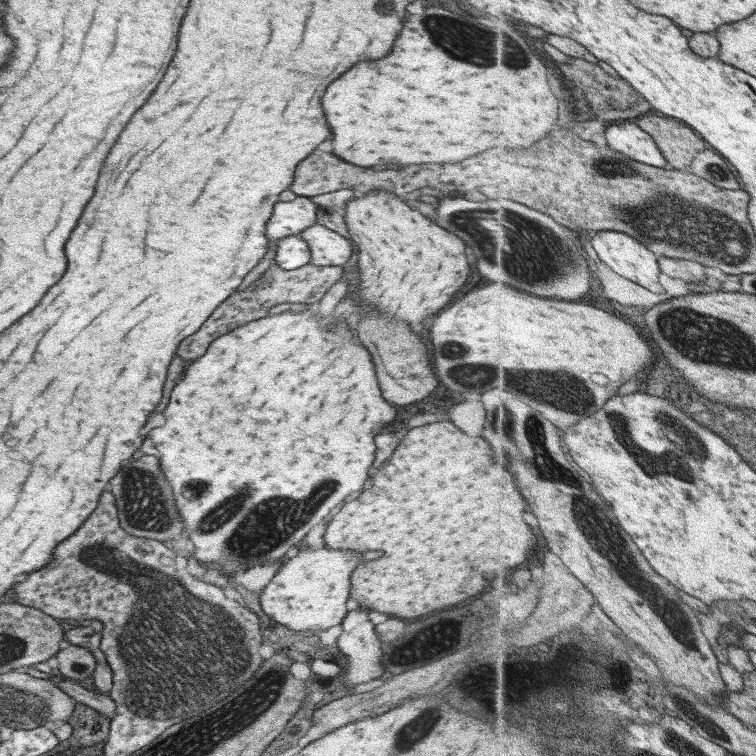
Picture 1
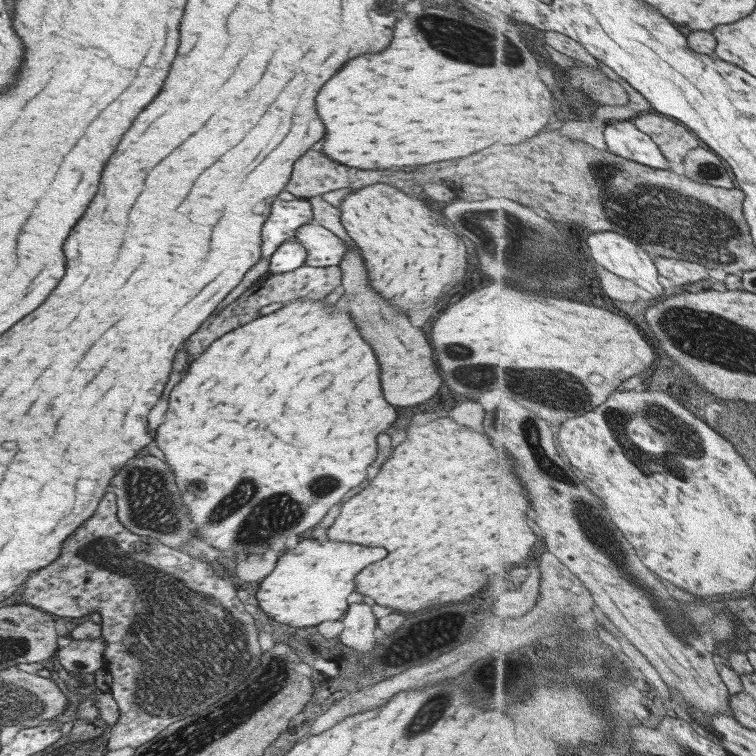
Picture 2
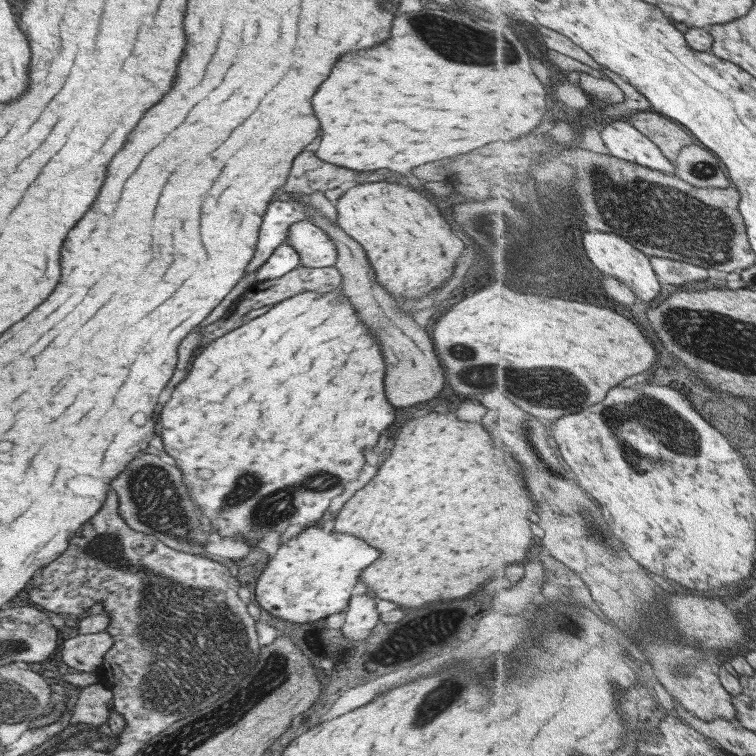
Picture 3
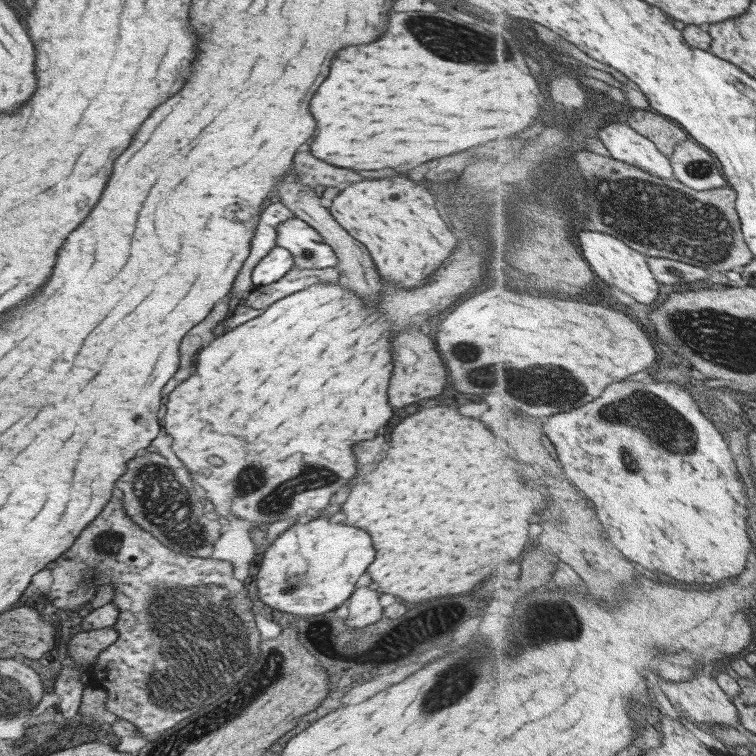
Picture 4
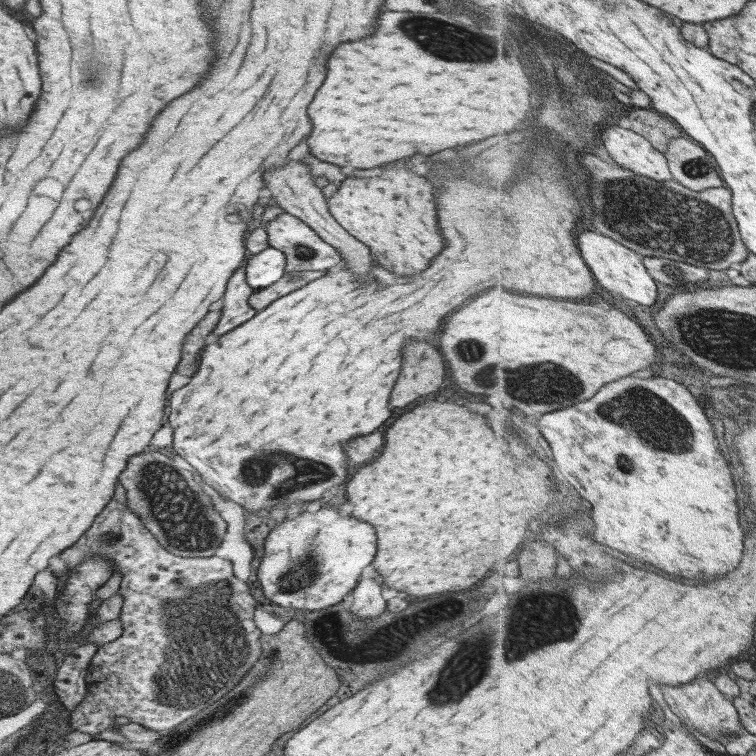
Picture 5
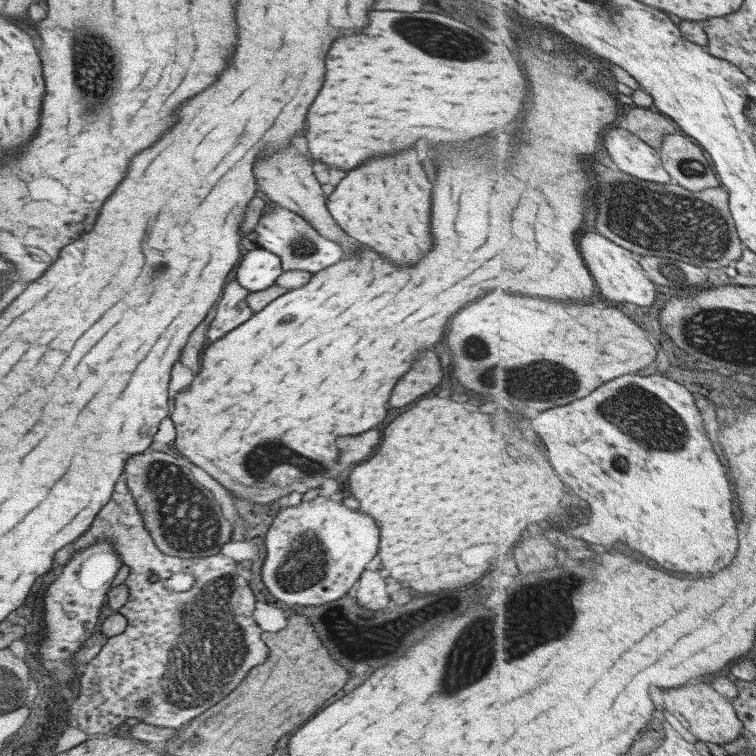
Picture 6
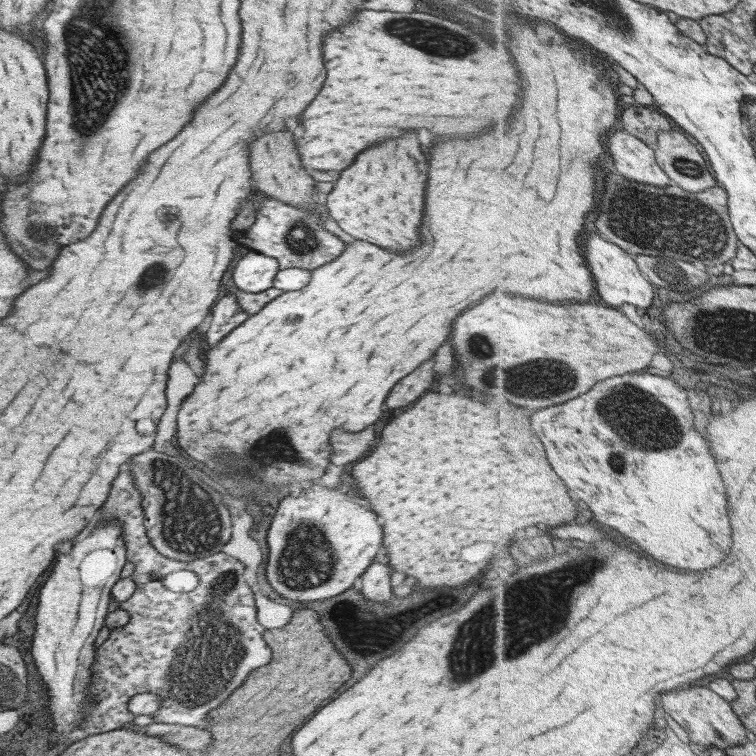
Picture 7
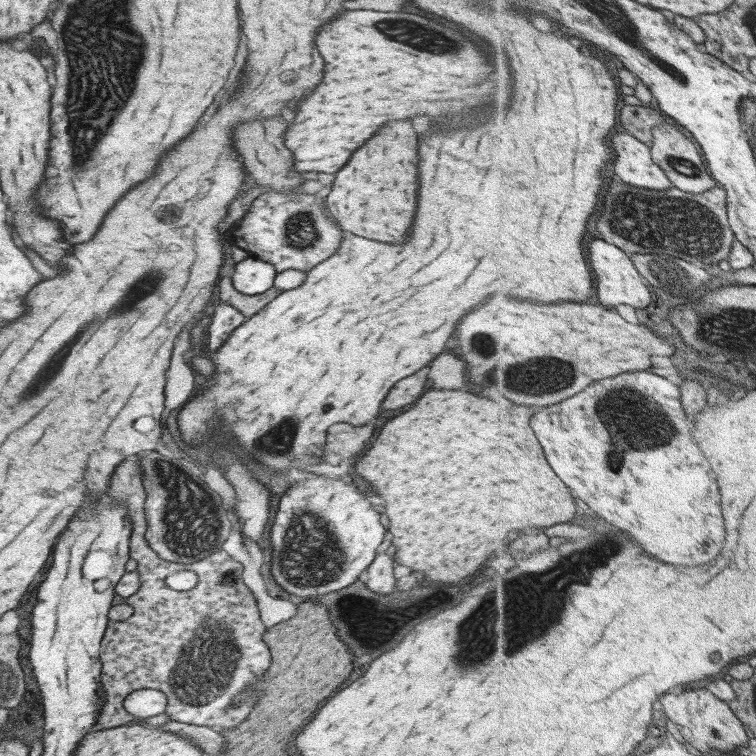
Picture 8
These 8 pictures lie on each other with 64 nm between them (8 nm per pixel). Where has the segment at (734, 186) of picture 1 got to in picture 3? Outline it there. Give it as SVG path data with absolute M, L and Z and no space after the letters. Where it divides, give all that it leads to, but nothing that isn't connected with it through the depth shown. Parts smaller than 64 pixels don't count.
M698 141L681 149L675 160L676 174L697 188L727 188L733 186L730 172L717 155Z

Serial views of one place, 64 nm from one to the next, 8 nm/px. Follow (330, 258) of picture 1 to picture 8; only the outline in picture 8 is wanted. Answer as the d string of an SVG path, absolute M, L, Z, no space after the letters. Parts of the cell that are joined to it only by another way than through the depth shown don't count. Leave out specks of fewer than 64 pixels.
M264 192L253 200L240 221L239 225L225 232L226 241L248 252L248 256L269 262L276 273L285 270L306 273L335 254L344 235L335 220L323 216L323 210L315 202L315 196L305 192Z

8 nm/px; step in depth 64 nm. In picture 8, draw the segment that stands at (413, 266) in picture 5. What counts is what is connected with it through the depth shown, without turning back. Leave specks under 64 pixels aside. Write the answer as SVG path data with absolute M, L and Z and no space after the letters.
M393 120L379 128L365 144L361 144L351 158L334 172L330 192L325 197L324 206L333 216L338 227L346 234L361 236L369 240L385 243L401 243L409 233L410 223L417 207L417 186L415 186L415 150L417 138L409 120Z

